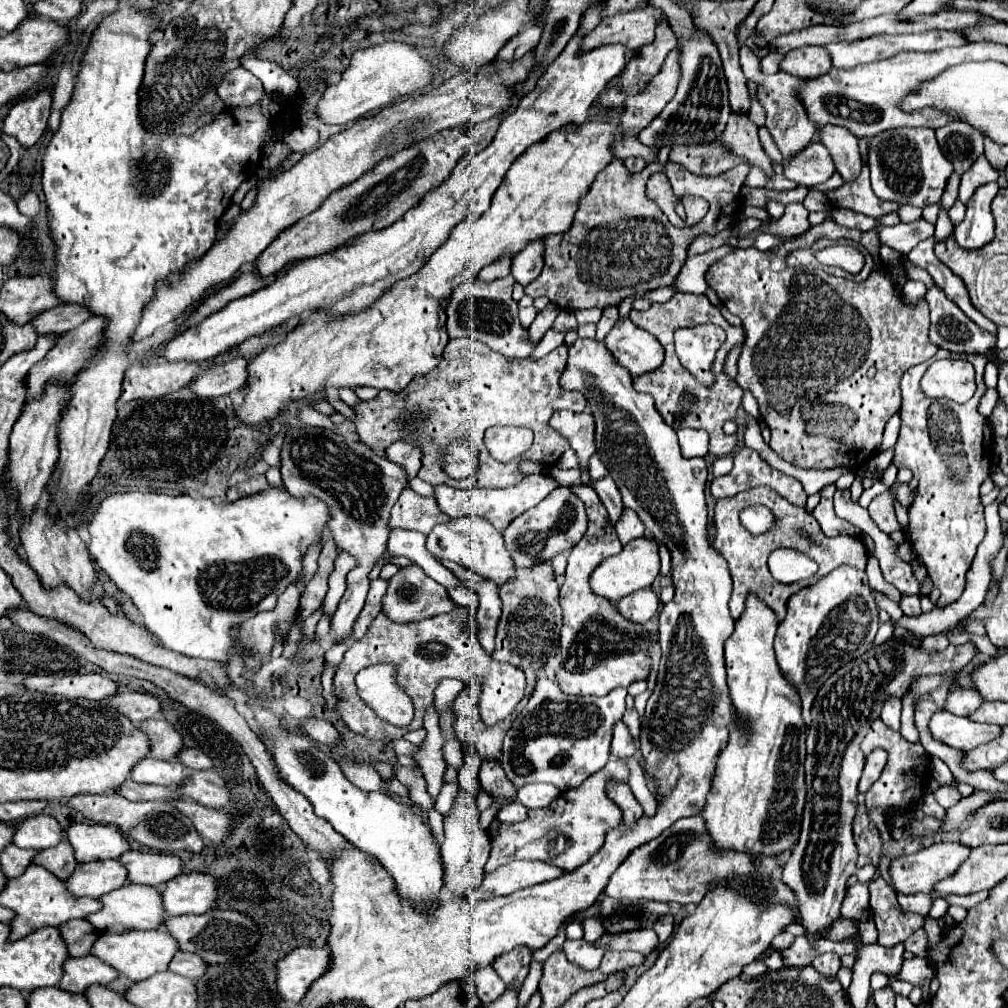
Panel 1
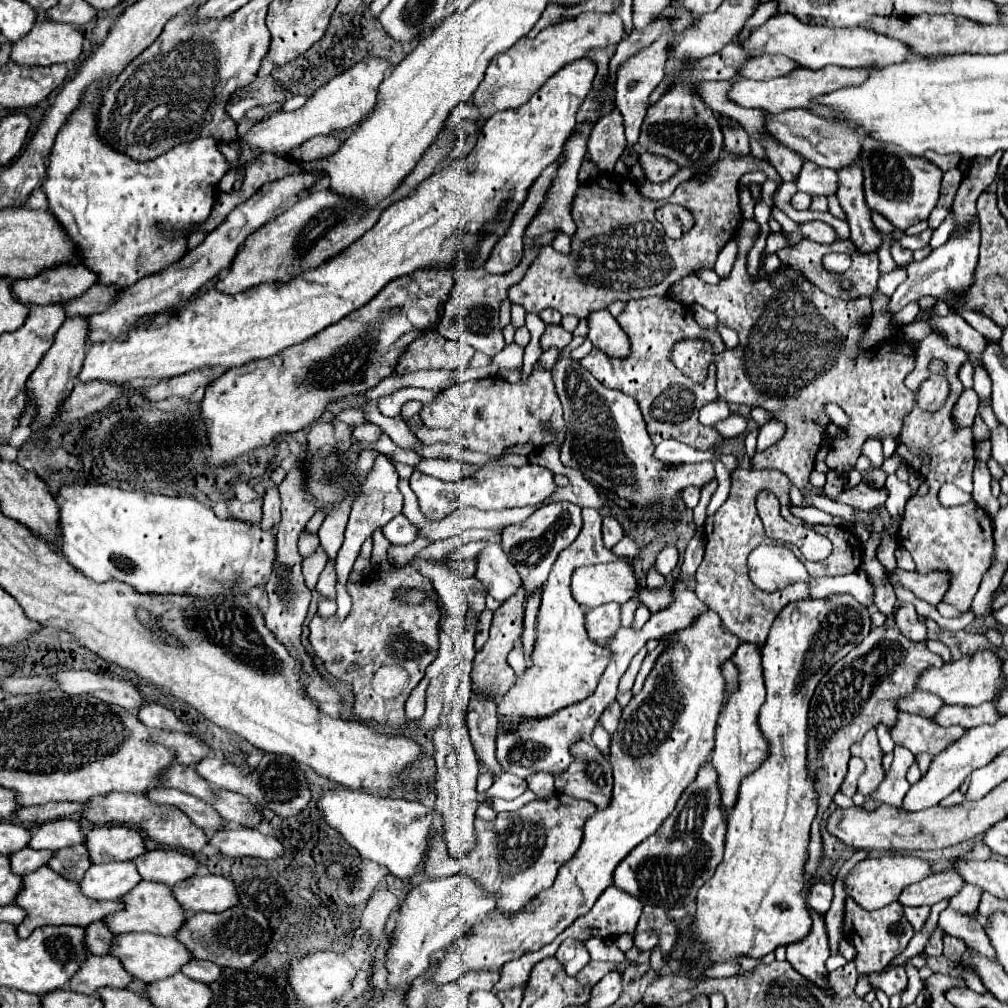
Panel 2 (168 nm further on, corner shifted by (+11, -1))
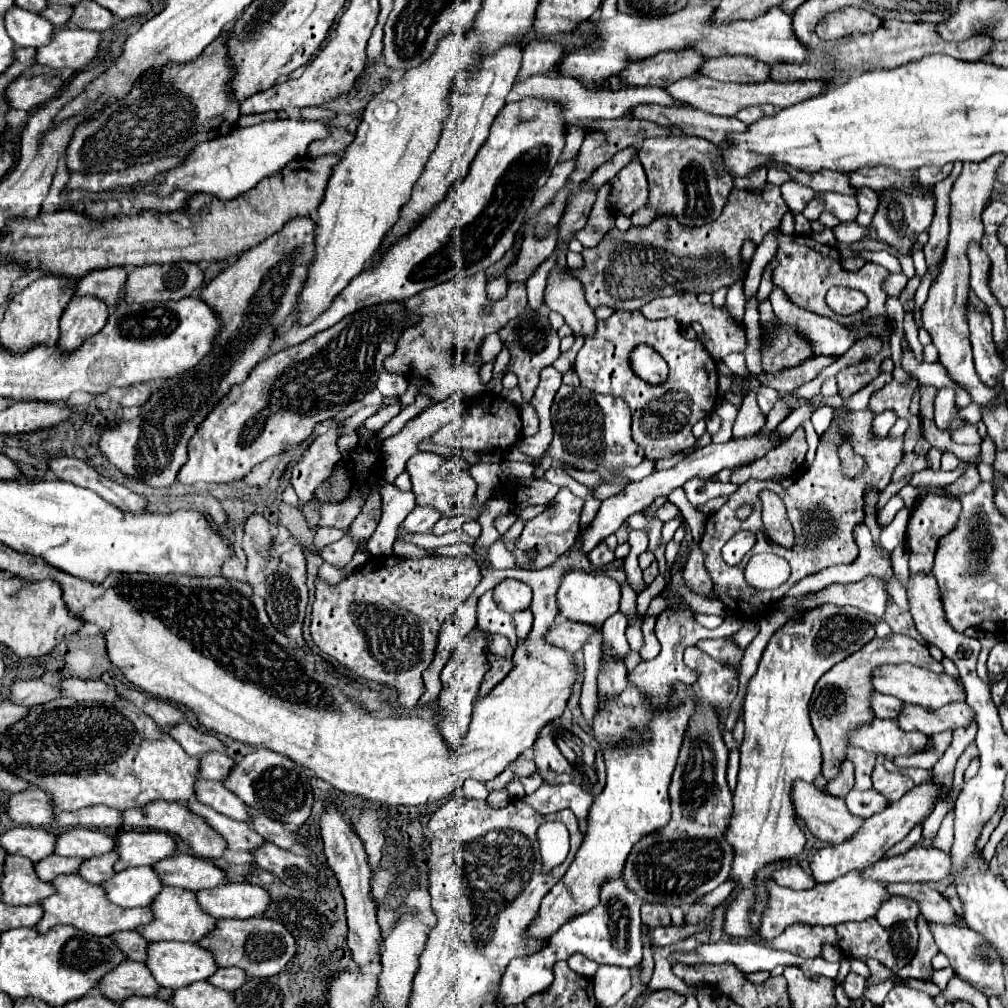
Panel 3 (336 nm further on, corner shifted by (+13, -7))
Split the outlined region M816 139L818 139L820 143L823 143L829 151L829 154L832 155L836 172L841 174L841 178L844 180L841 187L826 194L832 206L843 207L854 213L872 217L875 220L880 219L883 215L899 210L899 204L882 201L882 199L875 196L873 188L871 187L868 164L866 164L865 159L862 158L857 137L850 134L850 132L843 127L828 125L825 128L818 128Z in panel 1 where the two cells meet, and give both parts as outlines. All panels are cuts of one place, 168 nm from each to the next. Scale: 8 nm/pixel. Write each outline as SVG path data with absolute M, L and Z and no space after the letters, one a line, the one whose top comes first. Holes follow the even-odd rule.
M828 125L818 128L817 137L823 143L835 162L836 172L844 182L856 181L865 159L862 158L858 138L843 127Z
M866 163L863 164L861 174L856 181L843 182L841 187L827 193L826 197L829 198L834 207L843 207L875 220L899 210L899 204L882 201L875 196L871 187L868 164Z

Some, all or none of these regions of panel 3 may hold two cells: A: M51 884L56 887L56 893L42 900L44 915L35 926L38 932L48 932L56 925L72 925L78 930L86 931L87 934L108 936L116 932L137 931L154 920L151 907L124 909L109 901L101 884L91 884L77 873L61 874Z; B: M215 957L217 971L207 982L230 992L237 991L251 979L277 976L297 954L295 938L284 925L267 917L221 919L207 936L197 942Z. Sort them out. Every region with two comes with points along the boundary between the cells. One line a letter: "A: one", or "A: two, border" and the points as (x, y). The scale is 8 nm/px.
A: one
B: two, border (219, 967), (240, 967), (250, 977)

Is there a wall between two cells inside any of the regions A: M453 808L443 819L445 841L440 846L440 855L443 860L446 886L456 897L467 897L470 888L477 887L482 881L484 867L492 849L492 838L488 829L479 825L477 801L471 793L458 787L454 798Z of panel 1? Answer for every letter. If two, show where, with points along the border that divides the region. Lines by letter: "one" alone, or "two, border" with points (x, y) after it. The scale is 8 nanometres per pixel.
A: one

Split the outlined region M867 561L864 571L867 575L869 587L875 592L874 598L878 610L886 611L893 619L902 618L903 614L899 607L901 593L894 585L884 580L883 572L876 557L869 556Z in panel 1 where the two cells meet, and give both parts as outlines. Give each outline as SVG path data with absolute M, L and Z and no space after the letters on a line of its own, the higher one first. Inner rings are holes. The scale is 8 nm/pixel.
M869 556L867 561L865 566L866 569L864 571L867 575L869 587L871 587L874 592L882 592L884 595L887 595L889 599L893 599L893 601L900 603L901 593L894 587L894 585L891 585L884 580L878 559Z
M875 592L874 594L876 606L878 606L878 610L881 609L886 611L891 615L890 617L893 619L902 618L903 614L900 611L899 603L897 601L893 601L893 599L889 599L887 595L884 595L882 592Z

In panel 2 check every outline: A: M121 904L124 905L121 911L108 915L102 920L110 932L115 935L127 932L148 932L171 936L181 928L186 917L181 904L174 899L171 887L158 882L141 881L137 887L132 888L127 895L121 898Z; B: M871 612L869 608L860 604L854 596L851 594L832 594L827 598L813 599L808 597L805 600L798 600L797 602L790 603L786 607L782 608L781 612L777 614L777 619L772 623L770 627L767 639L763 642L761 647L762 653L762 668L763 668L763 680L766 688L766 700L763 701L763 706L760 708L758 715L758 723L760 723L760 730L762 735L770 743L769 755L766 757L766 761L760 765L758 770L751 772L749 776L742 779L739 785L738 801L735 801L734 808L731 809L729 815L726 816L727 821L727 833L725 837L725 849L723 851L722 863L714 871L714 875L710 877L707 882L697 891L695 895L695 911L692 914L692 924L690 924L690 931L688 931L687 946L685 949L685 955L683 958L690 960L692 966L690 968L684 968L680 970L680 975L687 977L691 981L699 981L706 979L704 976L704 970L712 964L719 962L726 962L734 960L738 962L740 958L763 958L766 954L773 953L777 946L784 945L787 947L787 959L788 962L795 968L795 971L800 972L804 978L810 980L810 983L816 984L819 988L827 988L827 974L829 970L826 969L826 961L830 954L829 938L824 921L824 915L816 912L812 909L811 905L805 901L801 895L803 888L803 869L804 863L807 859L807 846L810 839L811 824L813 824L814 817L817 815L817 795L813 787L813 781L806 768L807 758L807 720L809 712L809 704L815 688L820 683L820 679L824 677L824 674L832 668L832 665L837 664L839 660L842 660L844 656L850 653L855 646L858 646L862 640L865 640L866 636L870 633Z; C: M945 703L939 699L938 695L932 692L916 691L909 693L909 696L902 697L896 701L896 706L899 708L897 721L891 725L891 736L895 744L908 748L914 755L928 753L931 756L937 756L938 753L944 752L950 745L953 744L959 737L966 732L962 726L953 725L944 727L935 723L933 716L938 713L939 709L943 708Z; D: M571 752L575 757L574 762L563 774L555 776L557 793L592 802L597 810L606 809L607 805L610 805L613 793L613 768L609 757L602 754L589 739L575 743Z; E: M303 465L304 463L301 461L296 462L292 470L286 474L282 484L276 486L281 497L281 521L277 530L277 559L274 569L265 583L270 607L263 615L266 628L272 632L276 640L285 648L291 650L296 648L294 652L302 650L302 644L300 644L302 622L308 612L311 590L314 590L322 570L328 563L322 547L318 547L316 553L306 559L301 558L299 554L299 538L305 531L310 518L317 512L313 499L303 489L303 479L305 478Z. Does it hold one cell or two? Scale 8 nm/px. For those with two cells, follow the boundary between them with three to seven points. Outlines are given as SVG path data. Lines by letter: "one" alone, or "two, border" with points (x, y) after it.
A: one
B: two, border (808, 904), (806, 907), (811, 920), (808, 933), (802, 939), (790, 942), (786, 946)
C: two, border (899, 711), (908, 711), (911, 714), (932, 718)
D: one
E: two, border (303, 559), (300, 563), (300, 568), (304, 583), (310, 591)

